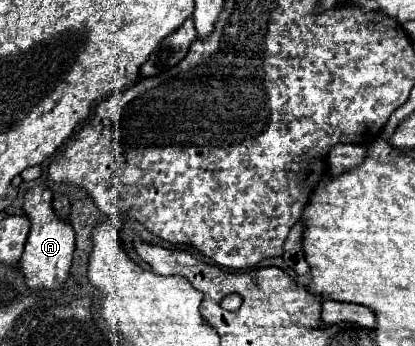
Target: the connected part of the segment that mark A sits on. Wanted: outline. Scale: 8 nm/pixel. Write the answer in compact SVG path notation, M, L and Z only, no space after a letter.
M32 187L24 195L22 211L30 219L30 235L26 239L20 267L26 273L26 283L30 289L60 289L68 277L74 253L74 229L64 219L56 219L52 211L52 191L48 187Z

